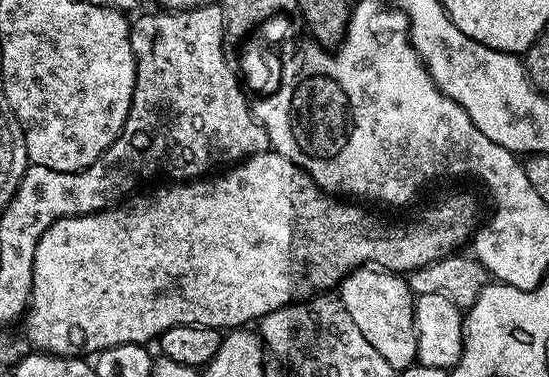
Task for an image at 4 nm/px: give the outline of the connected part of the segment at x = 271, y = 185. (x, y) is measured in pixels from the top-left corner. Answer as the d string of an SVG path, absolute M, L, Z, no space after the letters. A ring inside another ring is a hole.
M272 151L247 157L243 163L234 164L232 168L222 173L225 174L215 178L214 181L194 179L180 183L165 183L169 185L159 186L154 193L138 192L136 195L130 196L124 203L100 209L92 215L84 213L78 217L64 217L58 221L53 221L51 227L47 227L47 231L43 231L43 235L35 247L31 295L23 314L25 337L29 340L30 345L28 348L55 357L80 358L82 355L89 355L85 353L96 355L102 349L116 345L145 345L150 343L149 341L156 342L163 331L180 325L202 325L222 331L245 327L285 305L295 305L308 301L314 295L336 290L342 279L348 273L352 273L354 269L374 265L391 273L408 275L414 269L435 263L441 257L450 256L454 251L460 250L457 248L464 241L466 244L472 238L479 225L477 205L465 193L449 193L446 197L439 198L434 205L429 205L422 211L418 221L411 222L409 226L377 225L376 215L368 213L365 210L368 208L357 203L346 203L344 200L326 193L300 167L291 163L291 159Z

